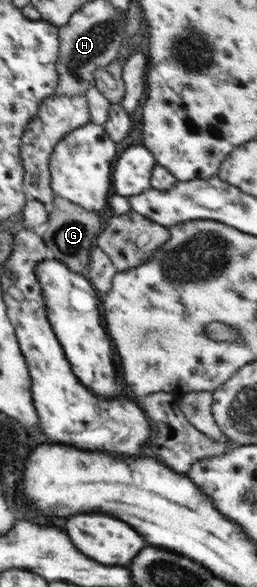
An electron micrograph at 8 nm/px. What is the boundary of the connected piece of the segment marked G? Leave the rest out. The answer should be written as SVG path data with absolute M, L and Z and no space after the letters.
M55 197L55 211L52 218L42 231L45 243L52 251L52 257L64 261L73 271L82 271L91 263L91 253L95 249L95 239L103 234L103 219L97 211L91 211L69 199Z

